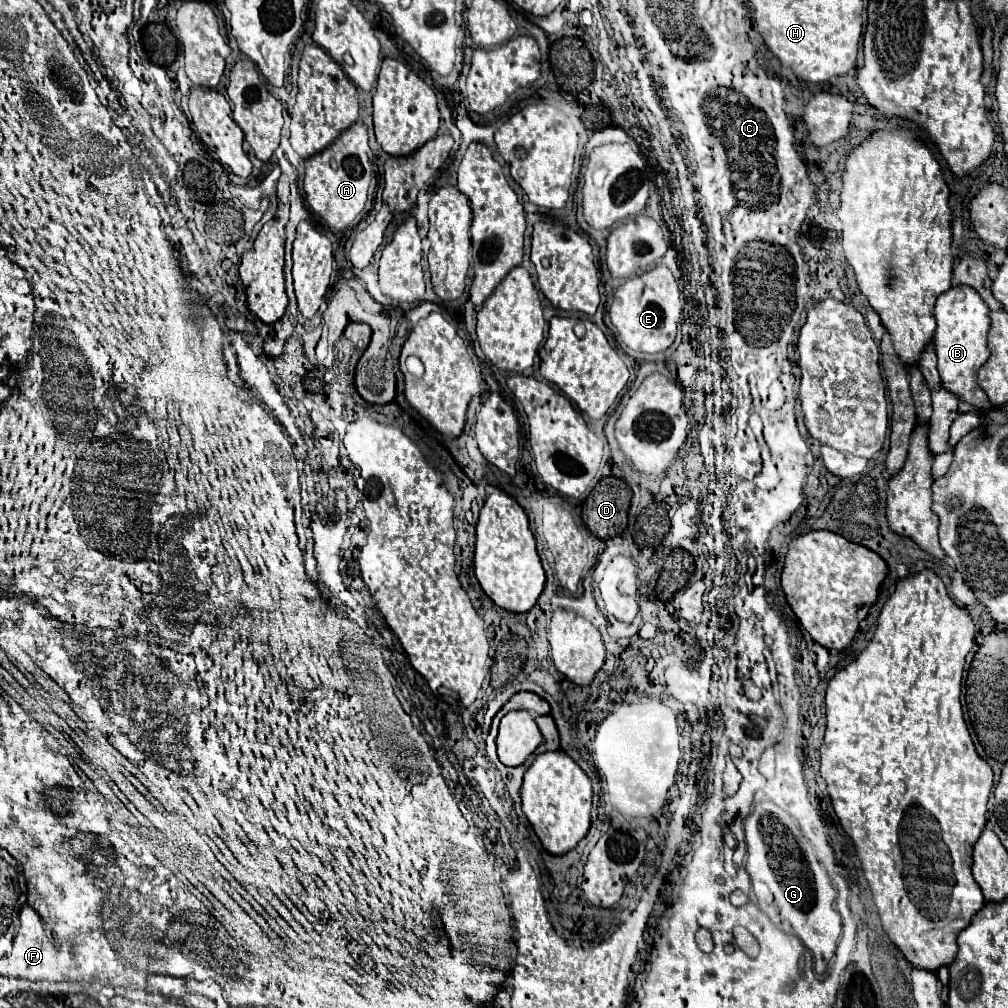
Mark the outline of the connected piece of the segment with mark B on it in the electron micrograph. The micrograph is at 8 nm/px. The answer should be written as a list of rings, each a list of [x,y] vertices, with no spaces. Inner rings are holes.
[[[957,286],[943,292],[935,302],[935,354],[937,354],[937,370],[941,376],[941,386],[955,394],[959,400],[973,404],[975,408],[993,408],[987,394],[981,390],[977,382],[977,370],[987,362],[987,332],[989,332],[989,308],[969,286]]]

